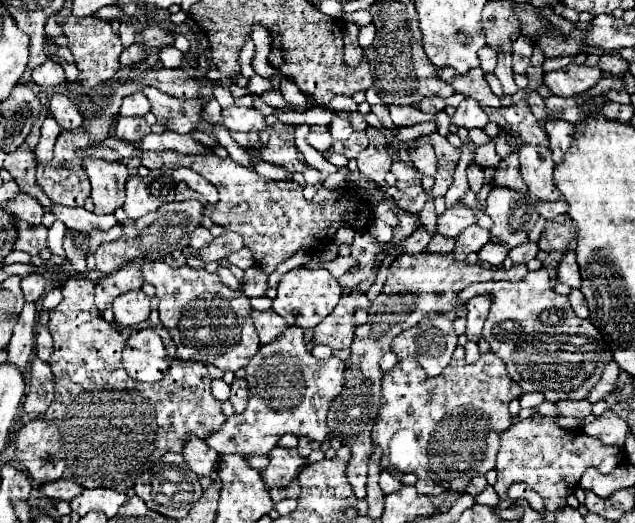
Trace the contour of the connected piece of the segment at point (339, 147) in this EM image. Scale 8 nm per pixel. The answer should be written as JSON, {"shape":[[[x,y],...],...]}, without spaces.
{"shape":[[[364,130],[354,131],[348,140],[334,140],[331,149],[324,153],[324,158],[329,158],[333,153],[342,153],[347,158],[356,158],[368,146],[368,136]]]}

